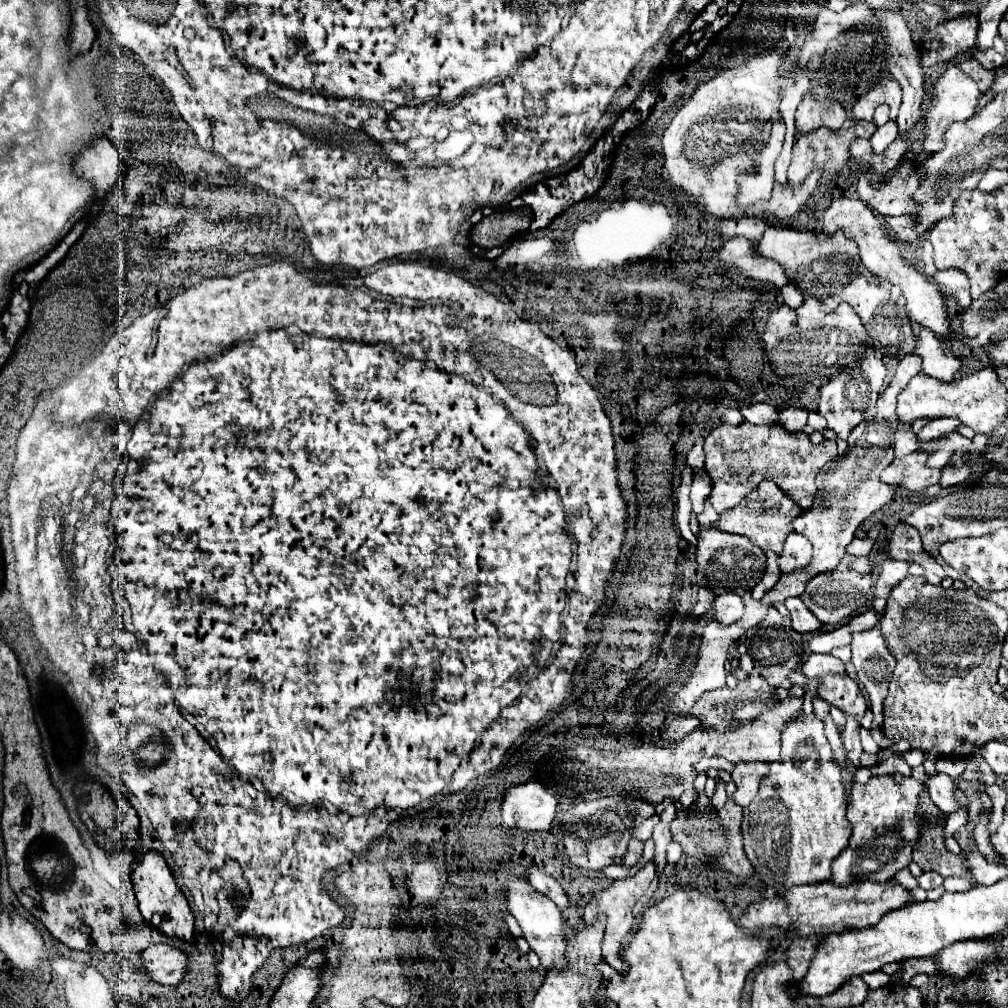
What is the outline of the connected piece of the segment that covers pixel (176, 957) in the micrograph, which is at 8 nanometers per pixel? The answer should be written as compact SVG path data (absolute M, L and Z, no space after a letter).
M152 944L142 952L142 958L146 974L158 984L178 986L188 974L190 956L180 948L168 944Z

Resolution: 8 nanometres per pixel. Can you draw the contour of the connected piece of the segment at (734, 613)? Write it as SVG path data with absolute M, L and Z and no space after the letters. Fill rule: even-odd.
M734 592L720 594L720 596L716 596L714 614L716 614L716 620L722 622L722 624L736 622L736 620L740 620L742 614L744 614L744 602L742 602L742 598L740 598L738 594L734 594Z

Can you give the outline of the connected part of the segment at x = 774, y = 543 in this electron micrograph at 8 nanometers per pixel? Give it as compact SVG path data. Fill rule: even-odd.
M762 482L758 486L756 492L750 494L750 500L744 502L742 506L728 510L720 516L716 528L724 530L724 532L734 532L734 534L744 534L752 540L754 546L762 548L762 550L772 550L772 552L782 552L784 540L790 532L794 532L792 528L792 520L796 516L800 516L800 512L804 512L800 506L796 506L788 496L784 496L784 492L772 484L772 482Z

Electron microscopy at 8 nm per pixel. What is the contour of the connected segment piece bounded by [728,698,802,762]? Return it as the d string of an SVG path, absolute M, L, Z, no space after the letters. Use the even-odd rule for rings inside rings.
M786 698L778 706L768 708L758 720L744 722L740 728L730 730L730 762L754 762L754 760L780 760L780 732L792 716L802 716L802 698Z

